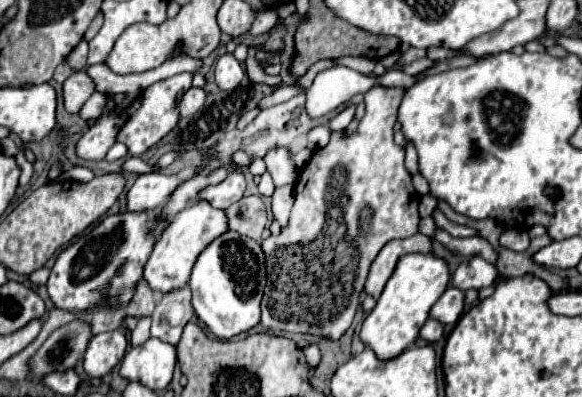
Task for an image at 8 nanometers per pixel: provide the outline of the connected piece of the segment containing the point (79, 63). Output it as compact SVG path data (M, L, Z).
M81 40L71 54L67 56L67 64L71 66L71 70L85 70L87 68L87 40Z

